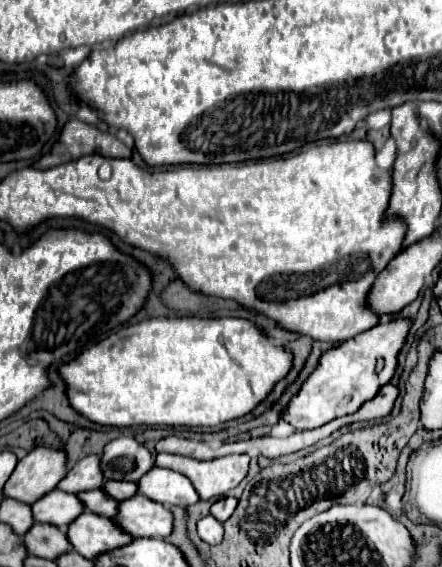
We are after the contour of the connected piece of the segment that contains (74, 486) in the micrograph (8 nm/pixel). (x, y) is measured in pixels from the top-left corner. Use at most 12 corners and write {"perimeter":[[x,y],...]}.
{"perimeter":[[98,456],[82,458],[58,488],[84,492],[102,488]]}

